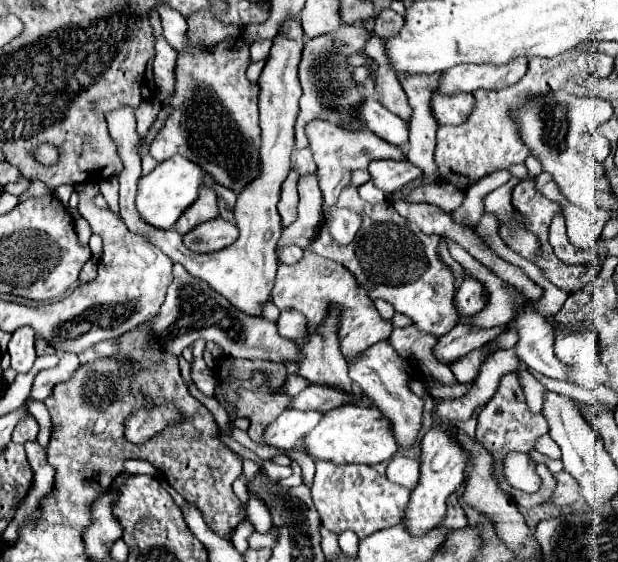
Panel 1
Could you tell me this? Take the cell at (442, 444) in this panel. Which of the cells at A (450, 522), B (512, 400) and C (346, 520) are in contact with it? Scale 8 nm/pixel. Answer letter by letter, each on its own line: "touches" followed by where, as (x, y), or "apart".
A: touches (446, 507)
B: touches (499, 385)
C: touches (406, 506)

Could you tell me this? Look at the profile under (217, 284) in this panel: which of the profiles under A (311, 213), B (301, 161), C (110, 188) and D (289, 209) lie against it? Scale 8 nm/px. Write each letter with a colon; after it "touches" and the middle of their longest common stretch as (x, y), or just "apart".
A: touches (277, 240)
B: touches (290, 160)
C: touches (119, 194)
D: touches (279, 199)

